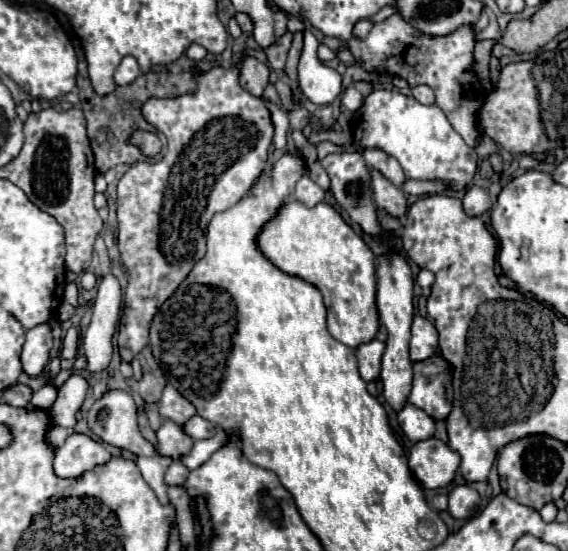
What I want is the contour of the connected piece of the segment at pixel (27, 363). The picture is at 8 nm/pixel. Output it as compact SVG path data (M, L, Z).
M51 323L35 325L27 331L27 339L21 353L23 371L31 377L39 375L45 369L45 363L49 361L49 351L53 347L53 335L51 335Z

